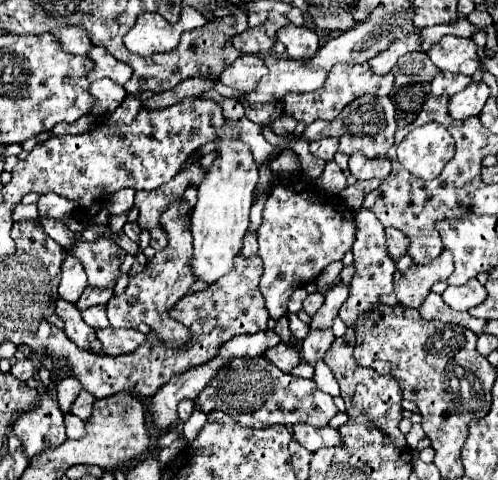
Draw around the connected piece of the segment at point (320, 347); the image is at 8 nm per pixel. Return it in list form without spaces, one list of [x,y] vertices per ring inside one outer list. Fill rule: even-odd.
[[[310,330],[310,334],[302,340],[302,358],[310,364],[316,366],[324,358],[324,354],[330,350],[334,342],[332,330]]]

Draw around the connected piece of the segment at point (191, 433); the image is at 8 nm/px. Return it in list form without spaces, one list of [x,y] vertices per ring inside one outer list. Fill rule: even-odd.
[[[198,408],[192,412],[192,416],[184,422],[184,438],[186,442],[194,440],[196,434],[200,432],[200,428],[206,424],[206,414],[202,414]]]

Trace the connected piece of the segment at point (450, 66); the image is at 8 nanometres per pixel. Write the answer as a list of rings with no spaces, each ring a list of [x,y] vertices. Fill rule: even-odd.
[[[444,36],[428,50],[428,56],[440,70],[460,72],[466,76],[472,76],[482,66],[478,46],[470,38]]]

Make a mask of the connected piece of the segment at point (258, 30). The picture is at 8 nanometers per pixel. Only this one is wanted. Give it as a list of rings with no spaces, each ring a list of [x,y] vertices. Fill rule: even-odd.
[[[264,26],[248,28],[248,30],[244,30],[242,34],[236,34],[236,36],[232,38],[232,44],[234,44],[242,54],[254,54],[254,56],[262,56],[262,54],[272,52],[274,42],[276,42],[276,40],[272,40],[272,38],[266,36]]]

